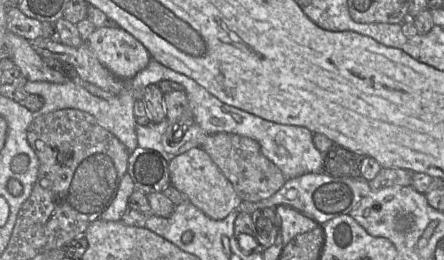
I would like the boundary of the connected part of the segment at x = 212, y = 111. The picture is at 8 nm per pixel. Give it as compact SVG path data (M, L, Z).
M152 57L147 67L130 80L130 86L137 94L141 94L148 85L158 84L163 80L170 80L184 87L189 108L193 114L193 121L204 132L208 134L234 133L256 140L260 144L263 154L281 170L286 179L323 171L323 153L313 144L313 132L308 128L265 120L235 106L228 105L209 93L193 79L171 70Z

